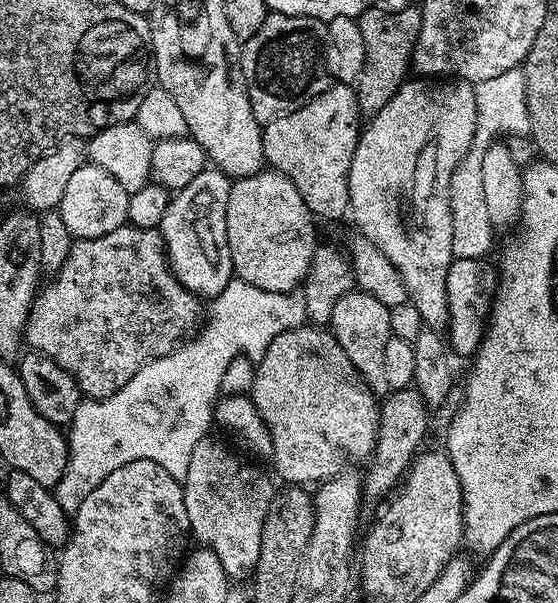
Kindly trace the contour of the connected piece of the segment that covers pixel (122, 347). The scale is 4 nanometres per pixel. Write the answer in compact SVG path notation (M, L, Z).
M126 225L115 229L111 233L103 233L103 237L77 239L73 244L73 248L67 253L67 261L63 261L63 265L50 279L53 280L49 284L46 282L37 291L29 306L29 319L25 322L23 343L30 352L44 355L46 359L54 359L63 370L70 371L77 378L82 396L90 399L106 399L111 397L111 393L123 389L123 385L127 385L127 381L131 381L131 377L135 377L135 373L139 373L139 369L143 369L143 365L147 365L164 355L170 355L171 352L177 350L182 343L186 342L198 330L203 319L202 300L193 292L188 291L174 277L173 270L169 268L169 257L165 254L165 242L161 239L161 232L151 227Z

